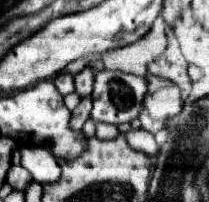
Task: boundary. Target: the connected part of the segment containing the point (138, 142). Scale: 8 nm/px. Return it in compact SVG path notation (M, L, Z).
M132 129L132 131L128 131L128 133L126 133L126 141L128 141L130 147L134 147L134 149L138 149L138 151L144 151L144 153L148 153L150 157L154 157L154 145L158 147L154 135L150 135L150 133L144 131L144 129Z

